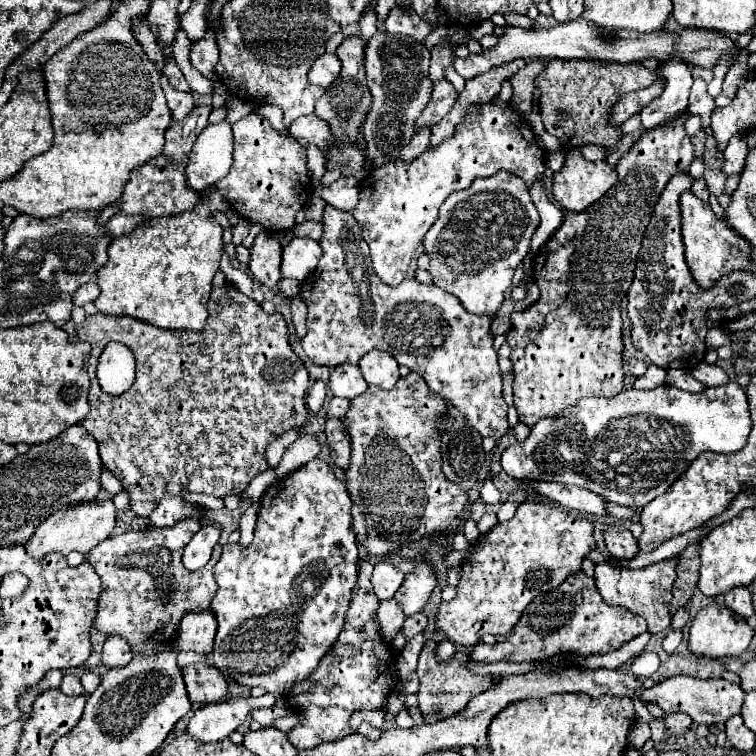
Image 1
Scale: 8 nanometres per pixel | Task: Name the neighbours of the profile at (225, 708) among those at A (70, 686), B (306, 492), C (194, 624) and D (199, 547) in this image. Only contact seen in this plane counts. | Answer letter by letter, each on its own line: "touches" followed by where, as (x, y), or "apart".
A: apart
B: touches (272, 694)
C: apart
D: apart

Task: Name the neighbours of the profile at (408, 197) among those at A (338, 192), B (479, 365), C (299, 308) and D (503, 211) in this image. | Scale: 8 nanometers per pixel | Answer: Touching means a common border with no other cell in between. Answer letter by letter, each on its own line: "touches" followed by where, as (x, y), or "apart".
A: touches (359, 195)
B: touches (371, 256)
C: apart
D: touches (466, 188)

